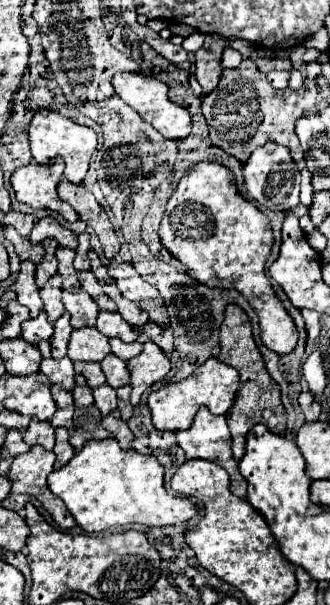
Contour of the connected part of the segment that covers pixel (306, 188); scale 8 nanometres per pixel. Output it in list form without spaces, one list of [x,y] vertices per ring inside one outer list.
[[[299,165],[299,171],[301,171],[301,203],[305,207],[311,205],[311,199],[313,199],[313,191],[311,191],[311,173],[307,171],[305,165]]]

